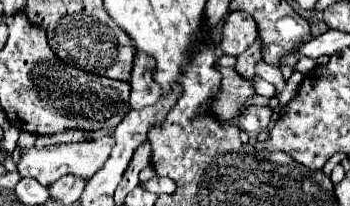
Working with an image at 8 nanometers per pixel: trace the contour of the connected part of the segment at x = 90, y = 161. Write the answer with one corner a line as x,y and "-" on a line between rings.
114,136
84,142
84,144
56,144
56,146
44,146
44,148
28,148
28,150
18,148
20,162
16,166
18,166
20,176
36,178
44,186
50,186
52,182
56,182
64,174
74,174
74,176
80,176
84,180
90,180
104,166
106,158
110,156
112,146
114,146

